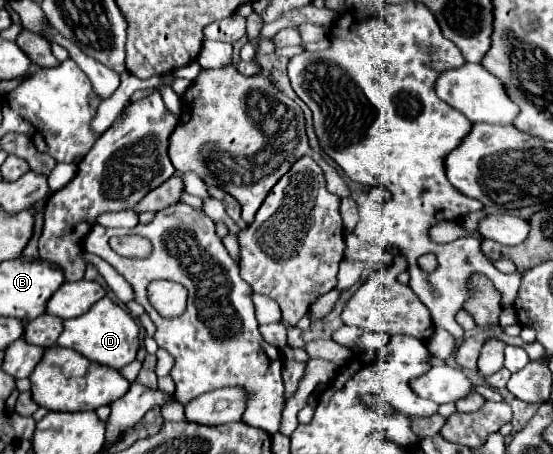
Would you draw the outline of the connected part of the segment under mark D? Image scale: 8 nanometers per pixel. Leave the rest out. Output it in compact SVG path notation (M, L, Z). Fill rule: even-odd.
M104 296L86 314L64 320L64 332L58 338L58 346L72 348L96 364L104 364L114 370L120 370L122 366L134 362L134 358L136 358L138 326L134 322L134 318L122 306L114 304L108 296ZM134 340L136 340L136 344L134 344Z

